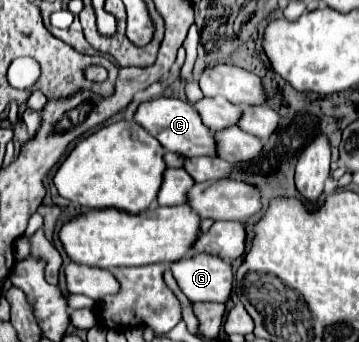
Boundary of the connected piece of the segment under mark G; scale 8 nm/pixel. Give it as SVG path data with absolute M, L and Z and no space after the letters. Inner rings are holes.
M197 253L185 261L171 265L173 277L177 279L181 291L195 301L215 301L227 303L233 291L233 267L221 257L209 253Z

